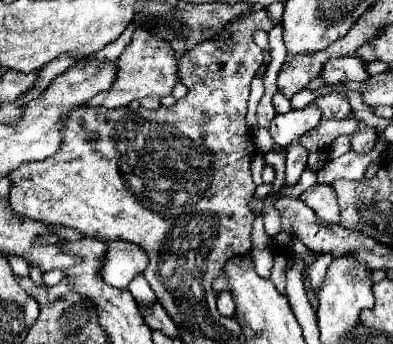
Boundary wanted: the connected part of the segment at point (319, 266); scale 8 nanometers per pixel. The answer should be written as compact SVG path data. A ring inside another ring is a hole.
M321 254L321 256L315 260L315 264L313 264L311 268L307 268L307 272L305 272L305 278L307 278L309 286L311 286L311 292L315 292L315 296L319 294L321 282L323 282L323 278L325 278L325 272L327 272L331 260L333 260L331 254Z

